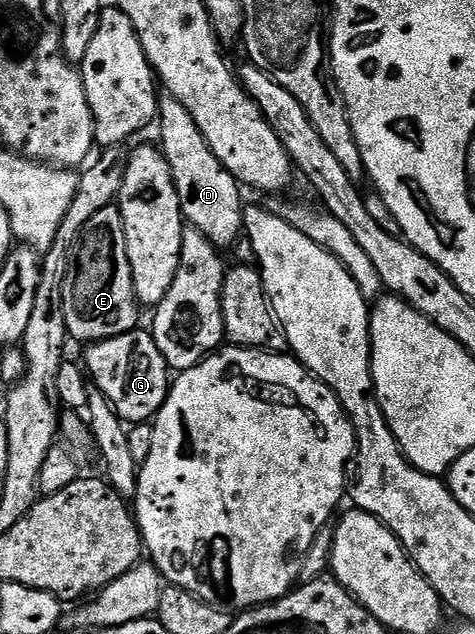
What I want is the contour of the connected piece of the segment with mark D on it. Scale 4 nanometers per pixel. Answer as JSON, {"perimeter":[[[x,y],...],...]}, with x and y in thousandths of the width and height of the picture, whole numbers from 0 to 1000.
{"perimeter":[[[345,151],[335,156],[333,199],[335,192],[337,224],[333,222],[333,230],[345,238],[345,249],[358,259],[358,271],[366,278],[366,297],[375,297],[379,334],[387,341],[389,352],[402,361],[425,366],[425,372],[434,372],[434,379],[442,379],[459,391],[495,390],[497,383],[505,380],[514,361],[516,326],[505,325],[505,304],[509,304],[505,289],[467,260],[459,246],[451,246],[451,240],[442,233],[442,227],[434,227],[417,196],[408,196],[408,183],[400,183],[400,177],[392,177],[387,166],[371,155]]]}

